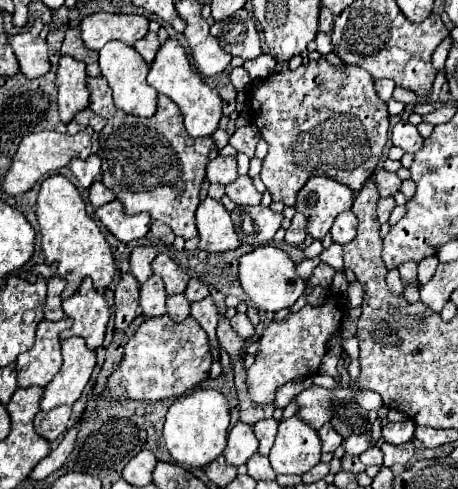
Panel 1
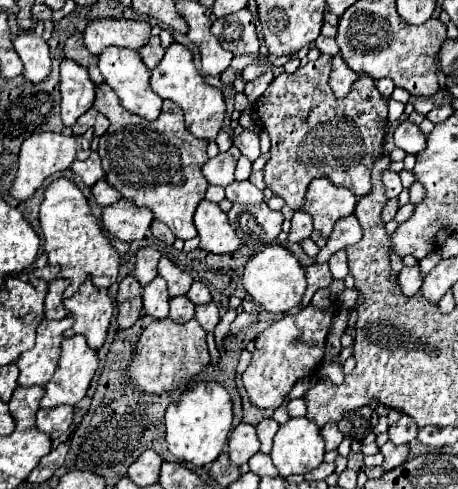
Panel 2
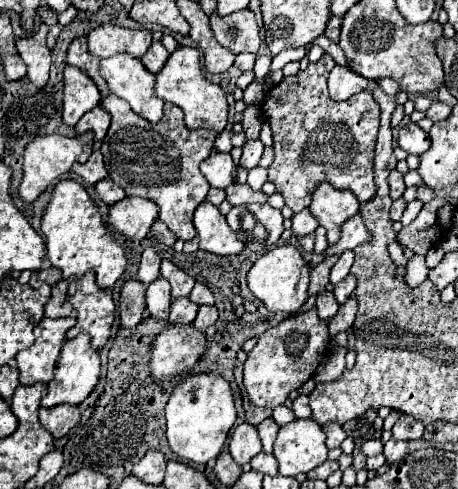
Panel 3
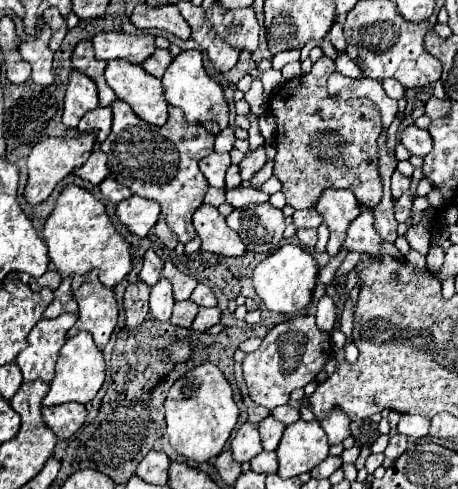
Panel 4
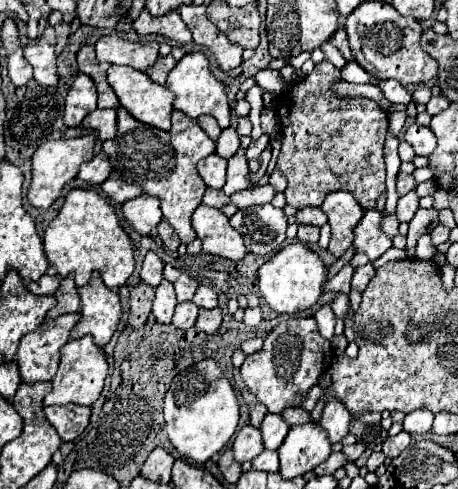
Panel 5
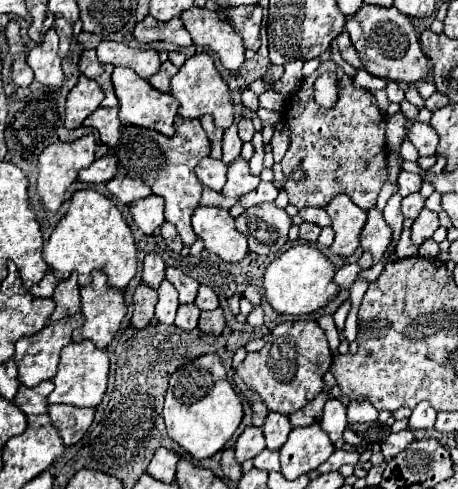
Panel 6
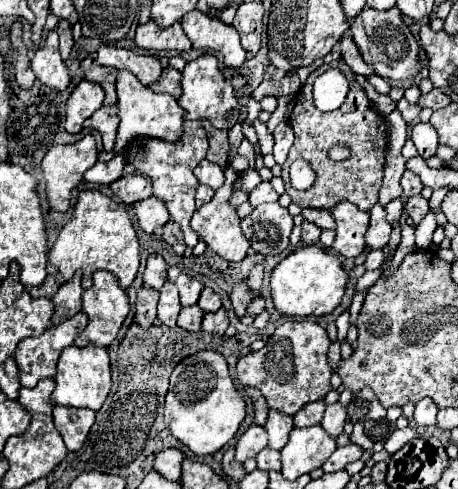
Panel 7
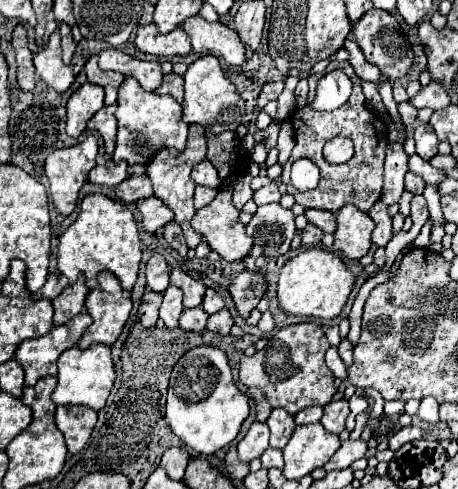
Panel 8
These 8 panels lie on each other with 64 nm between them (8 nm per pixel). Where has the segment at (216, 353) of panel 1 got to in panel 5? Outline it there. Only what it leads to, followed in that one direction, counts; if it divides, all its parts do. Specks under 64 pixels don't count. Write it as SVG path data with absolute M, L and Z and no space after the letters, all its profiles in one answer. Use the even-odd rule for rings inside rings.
M214 308L214 310L200 310L194 328L202 330L202 332L214 334L214 332L220 328L220 322L222 322L222 310L220 310L220 308Z

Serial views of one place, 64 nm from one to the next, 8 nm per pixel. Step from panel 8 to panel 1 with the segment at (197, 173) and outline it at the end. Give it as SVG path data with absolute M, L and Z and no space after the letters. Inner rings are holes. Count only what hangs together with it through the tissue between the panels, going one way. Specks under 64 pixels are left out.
M218 156L216 160L210 160L206 166L206 176L212 184L230 184L238 178L238 166L234 156Z

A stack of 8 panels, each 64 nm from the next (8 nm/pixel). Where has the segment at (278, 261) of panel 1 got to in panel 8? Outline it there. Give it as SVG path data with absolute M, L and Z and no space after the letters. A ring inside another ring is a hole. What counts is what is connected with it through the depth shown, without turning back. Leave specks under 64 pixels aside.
M320 246L306 248L298 256L290 258L278 278L278 304L286 314L294 316L316 316L316 318L336 318L346 304L354 284L354 274L346 268L342 258Z

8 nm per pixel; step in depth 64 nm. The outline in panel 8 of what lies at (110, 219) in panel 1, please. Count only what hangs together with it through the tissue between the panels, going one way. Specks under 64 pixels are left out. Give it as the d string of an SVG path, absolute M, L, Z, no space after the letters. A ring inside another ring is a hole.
M156 196L140 200L136 206L138 206L140 214L142 214L142 226L150 234L154 234L158 228L166 226L174 218L172 210L162 200L158 200Z

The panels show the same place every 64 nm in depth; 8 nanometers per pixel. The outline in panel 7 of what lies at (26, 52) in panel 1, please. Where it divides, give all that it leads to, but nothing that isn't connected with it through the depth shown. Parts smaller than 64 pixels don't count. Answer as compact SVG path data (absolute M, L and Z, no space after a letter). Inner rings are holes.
M52 30L44 42L42 48L34 50L32 54L32 70L36 74L36 78L54 88L54 90L64 90L68 84L70 84L70 76L68 76L68 70L60 58L60 52L58 52L58 34L56 30Z

